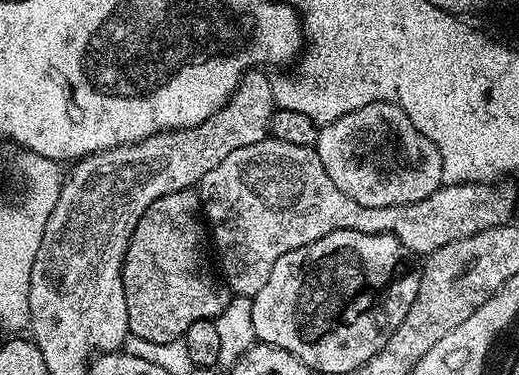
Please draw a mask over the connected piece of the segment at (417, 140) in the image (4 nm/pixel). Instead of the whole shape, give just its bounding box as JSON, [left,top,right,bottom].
[316,102,443,206]

